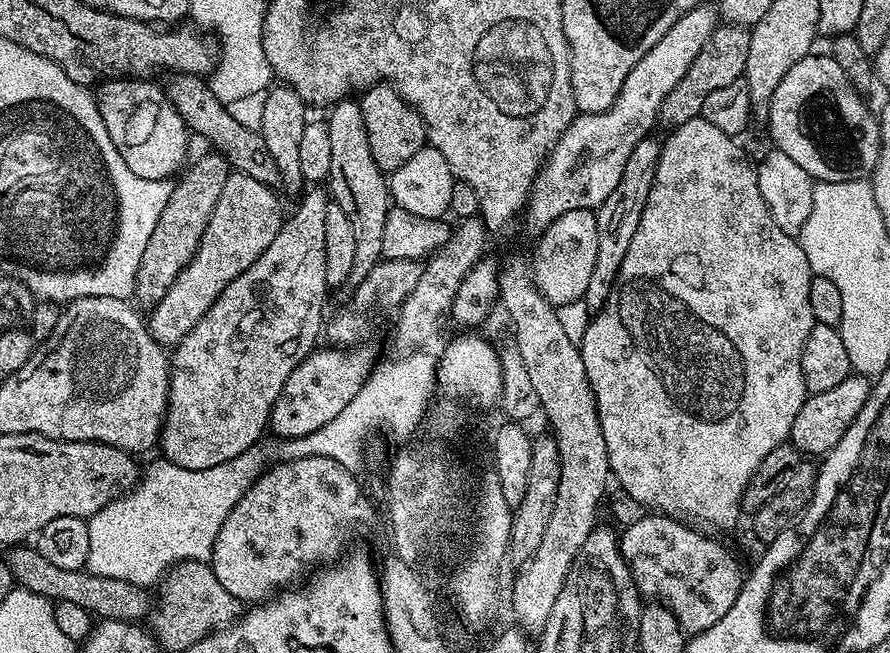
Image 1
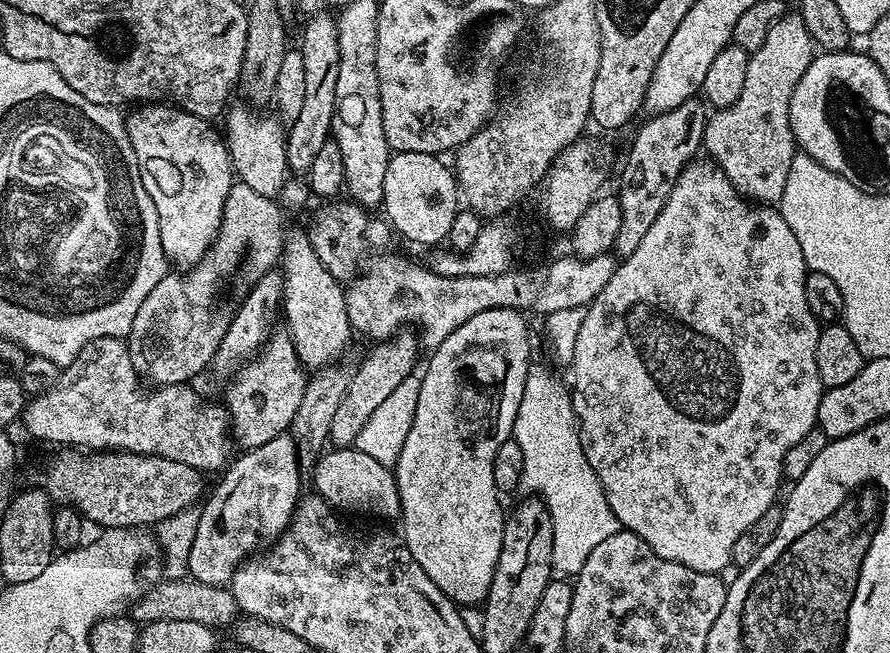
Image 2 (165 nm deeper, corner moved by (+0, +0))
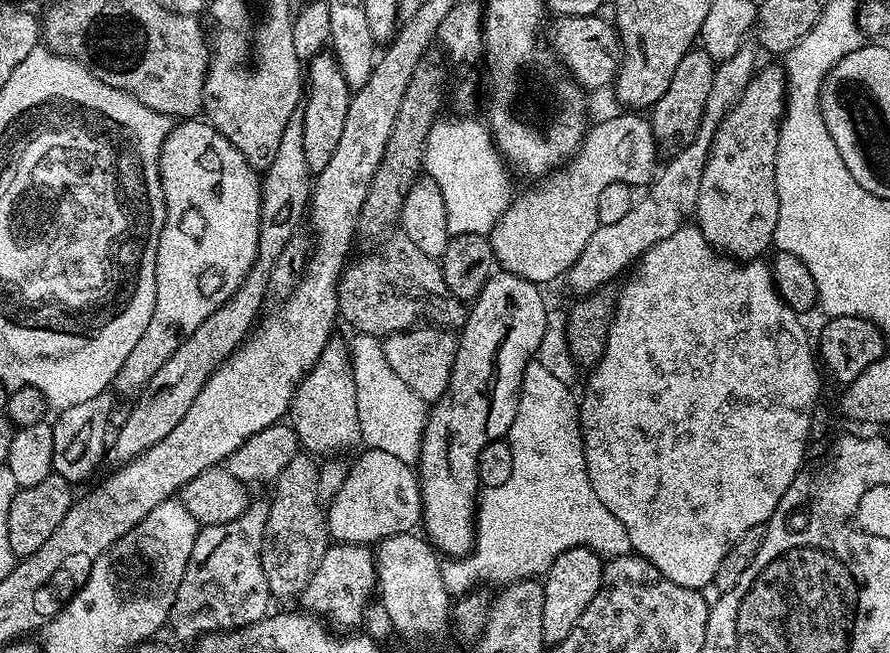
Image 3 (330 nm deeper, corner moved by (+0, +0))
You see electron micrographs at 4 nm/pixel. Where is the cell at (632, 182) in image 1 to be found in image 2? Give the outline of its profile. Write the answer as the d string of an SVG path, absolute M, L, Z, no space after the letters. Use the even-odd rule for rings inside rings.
M693 98L669 112L649 115L648 121L637 130L624 160L624 169L620 172L618 199L622 206L622 226L618 229L614 245L617 257L634 254L654 218L662 214L662 206L666 206L666 198L670 198L670 190L678 174L701 151L706 123L703 107L705 105L699 99Z

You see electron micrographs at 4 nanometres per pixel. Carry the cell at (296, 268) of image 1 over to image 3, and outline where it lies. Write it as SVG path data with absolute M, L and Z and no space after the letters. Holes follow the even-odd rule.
M320 51L306 64L306 95L302 100L302 143L306 149L306 166L315 174L326 170L338 141L342 138L342 129L346 122L346 110L350 110L352 92L342 70L331 51Z

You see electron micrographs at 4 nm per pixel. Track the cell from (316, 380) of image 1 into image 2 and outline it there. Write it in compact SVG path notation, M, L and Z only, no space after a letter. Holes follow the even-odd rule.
M291 435L270 438L270 442L262 446L241 451L224 469L217 479L221 480L217 482L216 489L207 493L199 509L198 530L194 534L194 546L190 546L187 575L198 582L227 585L232 575L249 556L261 546L271 545L288 528L288 523L292 521L292 515L296 512L296 506L302 499L300 475L300 459Z

